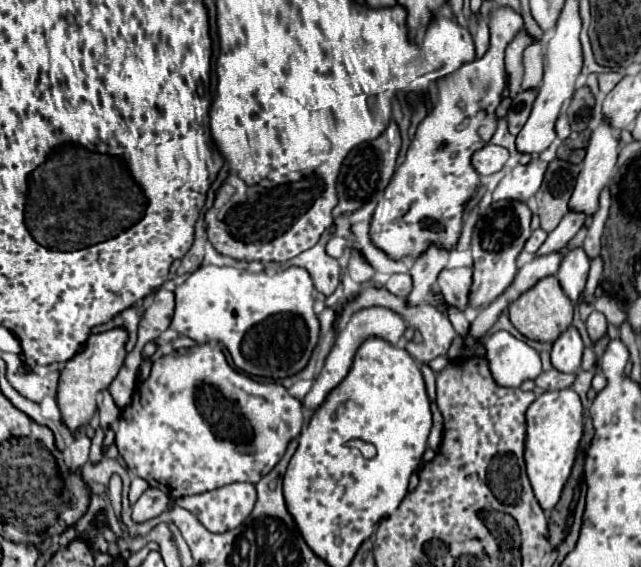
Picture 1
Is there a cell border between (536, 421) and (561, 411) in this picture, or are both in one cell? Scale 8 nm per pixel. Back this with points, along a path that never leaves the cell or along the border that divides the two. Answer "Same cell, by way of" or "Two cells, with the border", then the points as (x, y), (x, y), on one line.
Same cell, by way of (551, 423)

